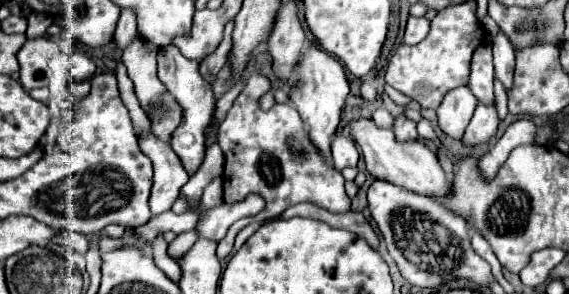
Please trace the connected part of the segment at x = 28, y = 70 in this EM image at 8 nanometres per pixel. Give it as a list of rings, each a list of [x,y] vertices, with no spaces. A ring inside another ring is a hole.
[[[41,36],[41,38],[27,38],[23,48],[17,52],[17,60],[21,66],[21,78],[19,82],[27,88],[41,88],[47,86],[47,62],[49,62],[49,50],[59,52],[59,46]]]

